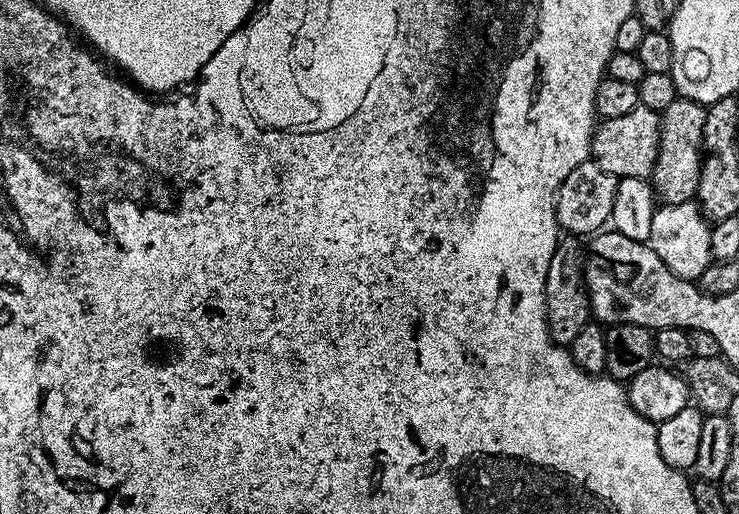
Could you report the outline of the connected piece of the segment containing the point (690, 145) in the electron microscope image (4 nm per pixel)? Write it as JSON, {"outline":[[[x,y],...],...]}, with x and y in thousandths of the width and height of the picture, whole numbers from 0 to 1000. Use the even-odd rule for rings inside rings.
{"outline":[[[916,191],[893,220],[893,290],[880,344],[893,397],[930,397],[940,383],[947,352],[950,245],[955,245],[954,204],[938,195]]]}

